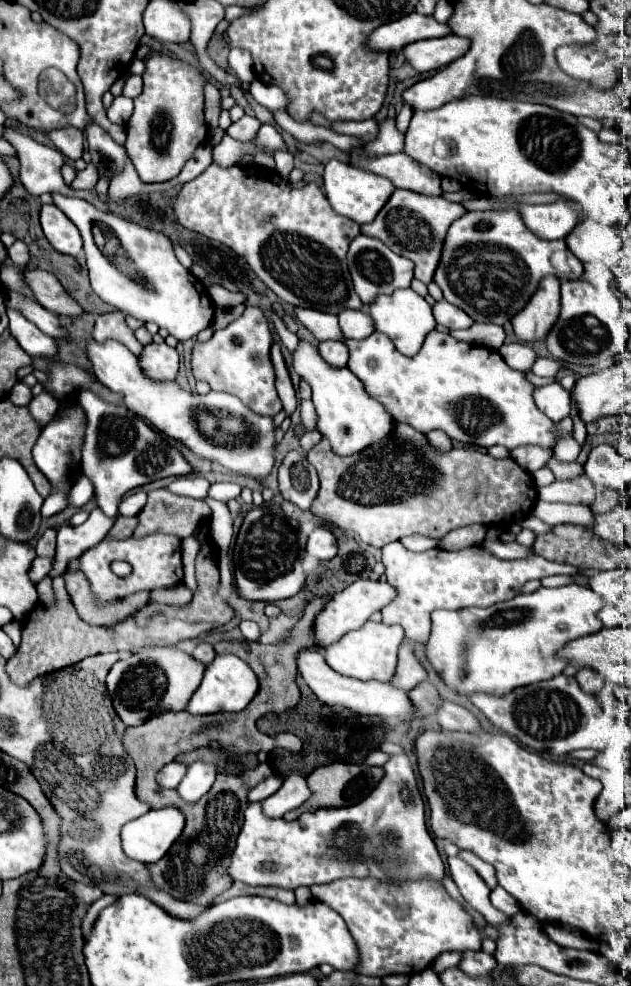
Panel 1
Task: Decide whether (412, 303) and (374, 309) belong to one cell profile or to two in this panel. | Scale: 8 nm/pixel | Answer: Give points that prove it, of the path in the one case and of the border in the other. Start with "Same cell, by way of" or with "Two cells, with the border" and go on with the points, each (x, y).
Same cell, by way of (393, 310)

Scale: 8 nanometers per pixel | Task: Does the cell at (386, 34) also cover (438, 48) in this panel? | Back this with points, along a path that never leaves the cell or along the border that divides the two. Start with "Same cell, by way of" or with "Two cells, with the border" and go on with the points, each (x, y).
Two cells, with the border (402, 52), (405, 45), (409, 45), (409, 43), (446, 37), (452, 34)

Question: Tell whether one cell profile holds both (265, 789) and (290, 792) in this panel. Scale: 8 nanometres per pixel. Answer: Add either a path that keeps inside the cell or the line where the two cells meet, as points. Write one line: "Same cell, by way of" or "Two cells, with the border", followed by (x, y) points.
Two cells, with the border (262, 802), (265, 799), (267, 799), (267, 797), (271, 797), (273, 793), (279, 791), (279, 789), (283, 786), (284, 778)

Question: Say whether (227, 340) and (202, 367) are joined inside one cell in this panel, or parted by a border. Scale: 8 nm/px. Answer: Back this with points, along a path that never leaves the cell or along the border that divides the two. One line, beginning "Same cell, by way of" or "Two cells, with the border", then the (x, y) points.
Same cell, by way of (211, 349)

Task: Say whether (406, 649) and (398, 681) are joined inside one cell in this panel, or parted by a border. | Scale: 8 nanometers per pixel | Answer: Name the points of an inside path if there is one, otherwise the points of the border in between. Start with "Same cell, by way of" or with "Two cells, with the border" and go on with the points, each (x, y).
Same cell, by way of (407, 667)

